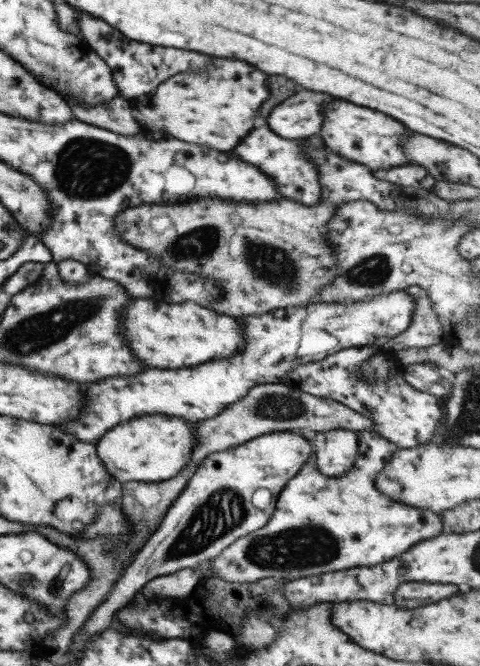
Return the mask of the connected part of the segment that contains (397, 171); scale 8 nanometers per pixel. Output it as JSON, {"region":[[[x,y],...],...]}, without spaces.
{"region":[[[392,166],[386,169],[372,170],[373,177],[403,187],[430,189],[434,179],[422,166]]]}

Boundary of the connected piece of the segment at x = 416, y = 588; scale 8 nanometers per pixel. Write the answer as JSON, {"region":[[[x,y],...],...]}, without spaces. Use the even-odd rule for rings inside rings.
{"region":[[[405,582],[399,584],[393,592],[393,604],[397,608],[417,608],[443,600],[457,592],[453,584],[421,584],[421,582]]]}

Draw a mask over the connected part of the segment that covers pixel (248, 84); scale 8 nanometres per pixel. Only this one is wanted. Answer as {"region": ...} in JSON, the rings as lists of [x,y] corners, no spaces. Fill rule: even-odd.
{"region":[[[213,58],[209,68],[205,66],[205,70],[199,74],[175,74],[161,82],[161,86],[150,94],[136,97],[135,106],[130,107],[132,117],[138,124],[163,130],[183,142],[205,144],[213,150],[235,148],[237,140],[241,140],[253,128],[255,112],[269,96],[265,74],[241,60],[225,58]]]}

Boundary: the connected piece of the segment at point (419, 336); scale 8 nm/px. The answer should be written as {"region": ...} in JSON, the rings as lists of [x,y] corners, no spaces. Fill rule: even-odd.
{"region":[[[411,284],[404,291],[414,300],[413,316],[407,328],[382,344],[381,349],[397,352],[405,348],[425,348],[426,346],[441,345],[443,330],[437,322],[437,316],[432,302],[417,284]]]}

